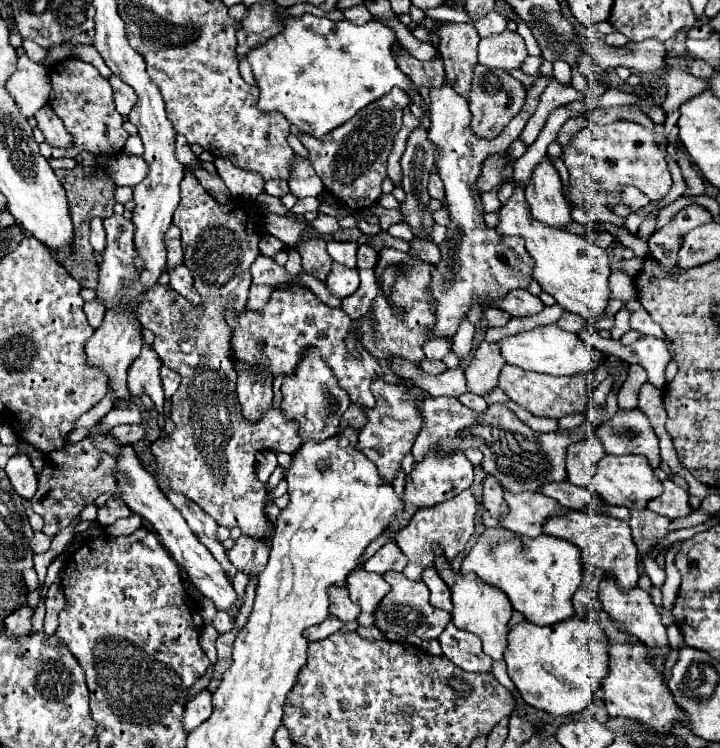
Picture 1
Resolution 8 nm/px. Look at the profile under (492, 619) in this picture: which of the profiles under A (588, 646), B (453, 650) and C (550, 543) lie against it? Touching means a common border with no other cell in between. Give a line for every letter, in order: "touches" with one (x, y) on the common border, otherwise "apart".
A: touches (507, 643)
B: touches (474, 635)
C: touches (490, 585)

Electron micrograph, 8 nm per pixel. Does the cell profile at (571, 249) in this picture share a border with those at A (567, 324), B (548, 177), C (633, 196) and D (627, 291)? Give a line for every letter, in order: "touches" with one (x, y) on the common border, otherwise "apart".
A: touches (578, 315)
B: touches (535, 217)
C: apart
D: touches (609, 277)

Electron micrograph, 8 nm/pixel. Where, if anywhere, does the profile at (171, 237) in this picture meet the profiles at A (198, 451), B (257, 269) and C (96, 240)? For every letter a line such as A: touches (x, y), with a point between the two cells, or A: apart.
A: touches (180, 241)
B: apart
C: apart

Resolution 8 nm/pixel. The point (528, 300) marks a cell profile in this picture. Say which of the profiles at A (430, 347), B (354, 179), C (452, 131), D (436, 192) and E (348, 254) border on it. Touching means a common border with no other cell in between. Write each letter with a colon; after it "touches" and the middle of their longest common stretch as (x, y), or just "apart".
A: apart
B: apart
C: touches (508, 293)
D: apart
E: apart

